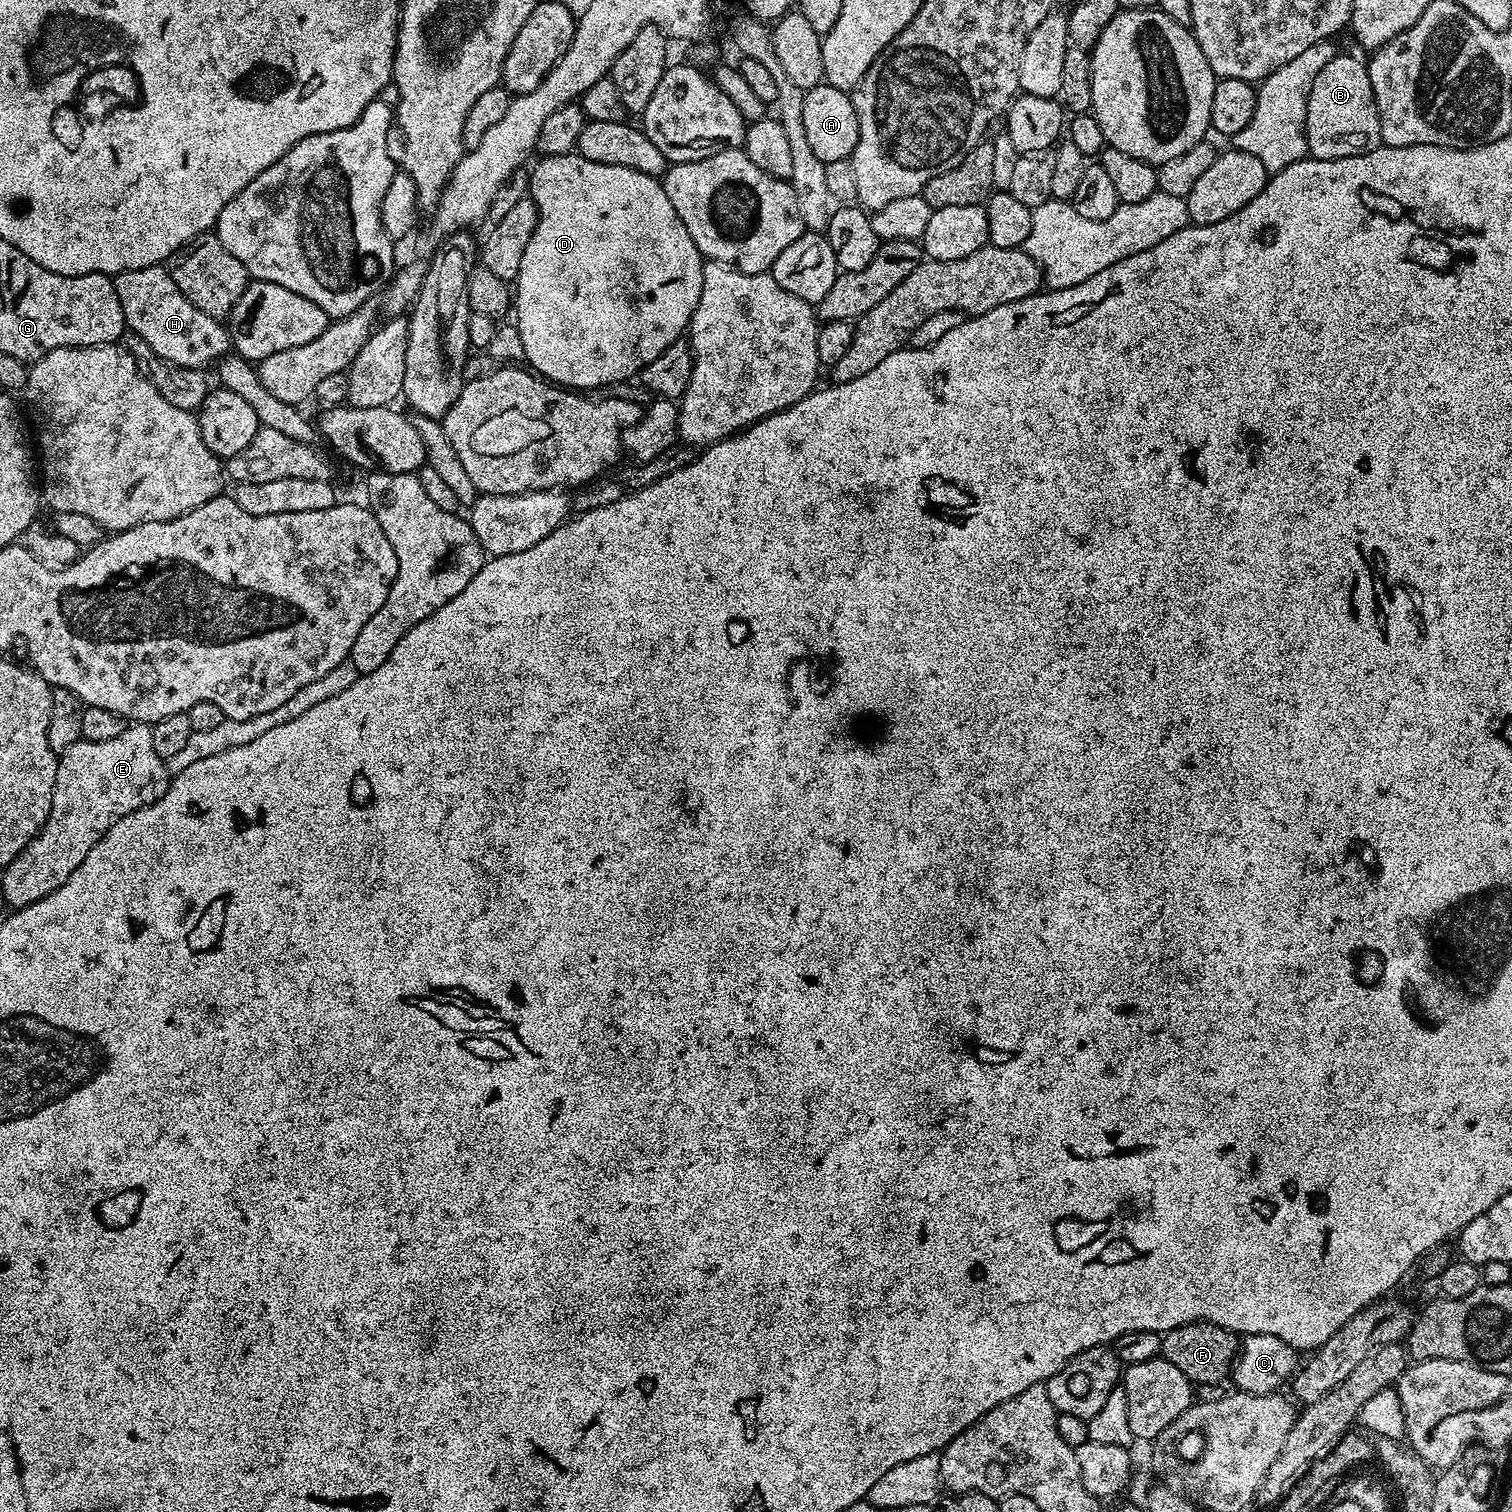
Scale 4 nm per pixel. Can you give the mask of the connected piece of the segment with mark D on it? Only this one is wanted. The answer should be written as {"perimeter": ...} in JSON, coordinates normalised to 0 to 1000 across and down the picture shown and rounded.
{"perimeter":[[[380,100],[372,102],[370,104],[359,105],[358,108],[359,108],[356,112],[353,112],[349,118],[349,126],[353,128],[354,138],[357,142],[356,149],[351,157],[351,163],[348,163],[348,168],[345,168],[344,181],[340,186],[340,215],[345,224],[347,238],[352,240],[351,243],[353,247],[376,258],[399,258],[403,254],[417,252],[428,241],[433,239],[433,237],[435,237],[438,231],[448,227],[454,220],[455,214],[464,194],[466,172],[462,163],[459,163],[459,157],[454,155],[454,149],[451,149],[448,139],[446,139],[443,131],[440,131],[440,126],[435,117],[417,112],[414,110],[401,110],[398,107],[390,107],[382,104]]]}

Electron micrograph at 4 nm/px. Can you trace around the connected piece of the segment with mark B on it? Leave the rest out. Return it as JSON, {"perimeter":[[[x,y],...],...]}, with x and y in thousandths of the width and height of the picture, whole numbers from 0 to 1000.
{"perimeter":[[[885,36],[868,55],[864,73],[865,99],[868,106],[884,106],[903,103],[913,97],[913,76],[906,56],[904,42],[897,37]]]}

